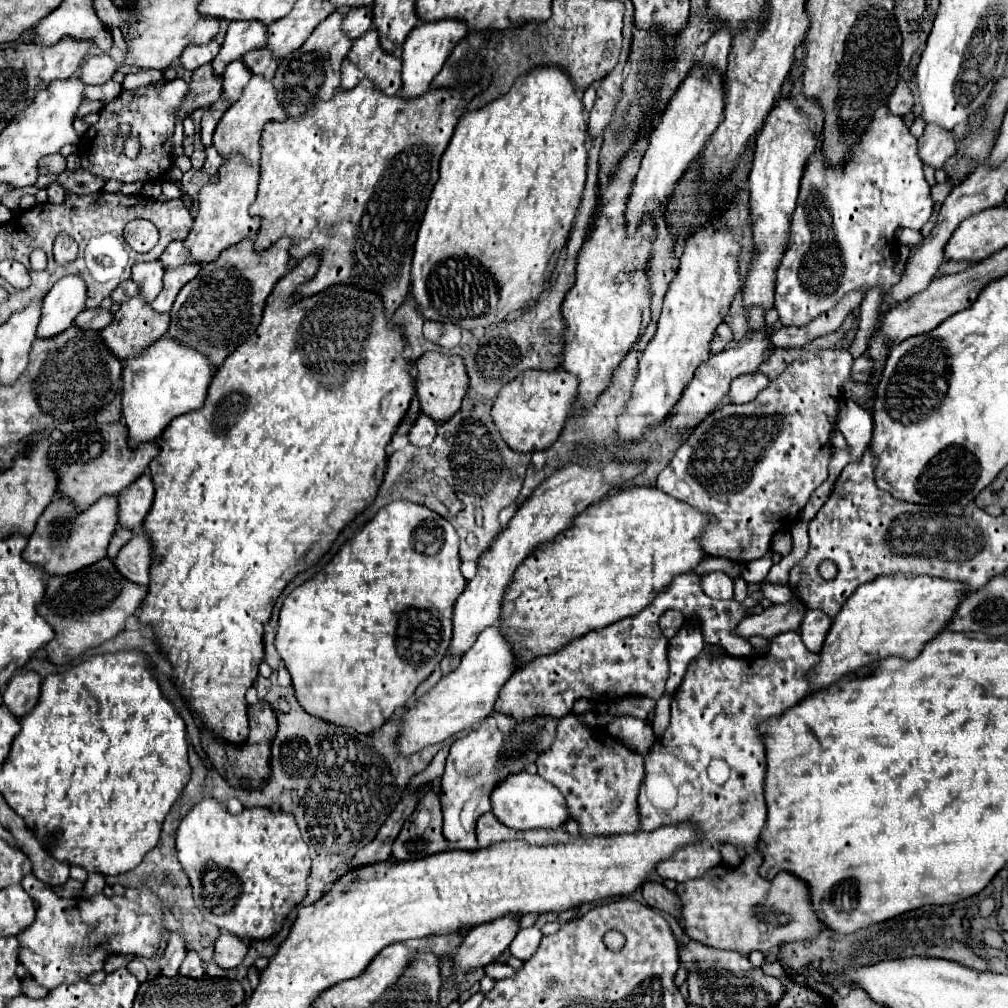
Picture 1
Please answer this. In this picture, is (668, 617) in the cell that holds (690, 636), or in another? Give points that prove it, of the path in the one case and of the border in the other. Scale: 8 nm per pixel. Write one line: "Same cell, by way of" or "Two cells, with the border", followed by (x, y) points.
Two cells, with the border (669, 640), (671, 640), (671, 638), (674, 638), (677, 635), (677, 632), (679, 632), (679, 630), (681, 630), (681, 628), (685, 625), (686, 619)

